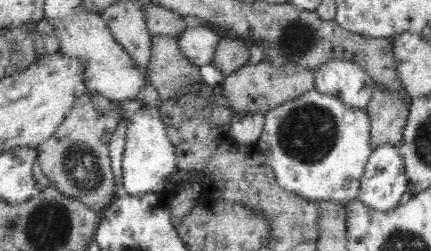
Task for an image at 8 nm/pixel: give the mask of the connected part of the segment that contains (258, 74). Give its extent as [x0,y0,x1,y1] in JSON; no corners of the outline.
[220,60,316,114]

